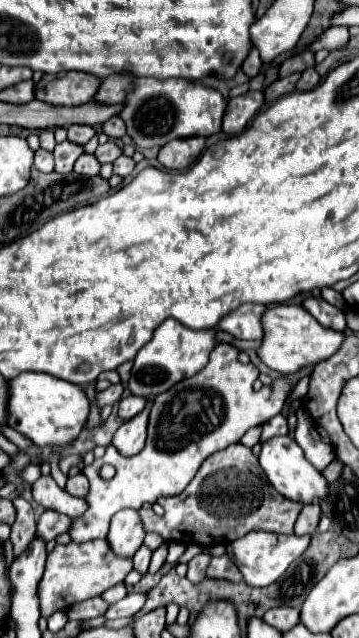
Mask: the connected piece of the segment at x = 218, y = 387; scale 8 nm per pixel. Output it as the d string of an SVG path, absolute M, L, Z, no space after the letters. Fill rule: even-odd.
M217 344L209 354L209 364L201 372L181 380L175 388L155 398L149 416L147 444L139 454L123 456L113 444L109 444L103 458L97 458L91 466L83 468L83 474L91 478L91 490L85 498L89 502L89 510L81 518L73 520L69 532L73 542L105 538L111 518L125 508L139 510L145 502L153 504L163 496L181 494L209 454L239 442L249 428L261 426L277 416L287 394L293 390L297 380L307 374L311 374L311 370L305 368L303 372L289 374L285 380L277 380L271 388L263 386L261 390L253 390L259 370L253 364L241 364L239 348L233 344ZM103 464L111 464L115 468L115 476L111 480L101 478L99 472Z

